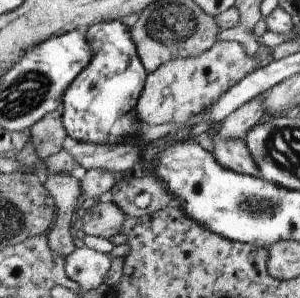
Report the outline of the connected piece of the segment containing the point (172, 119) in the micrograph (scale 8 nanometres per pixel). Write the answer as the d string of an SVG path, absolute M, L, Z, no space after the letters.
M217 40L207 51L193 57L177 56L160 65L155 71L148 73L143 91L140 93L136 112L141 123L158 126L163 124L175 124L181 126L191 117L201 114L206 107L215 103L222 94L233 87L239 80L254 71L254 58L245 53L244 47L235 40Z

